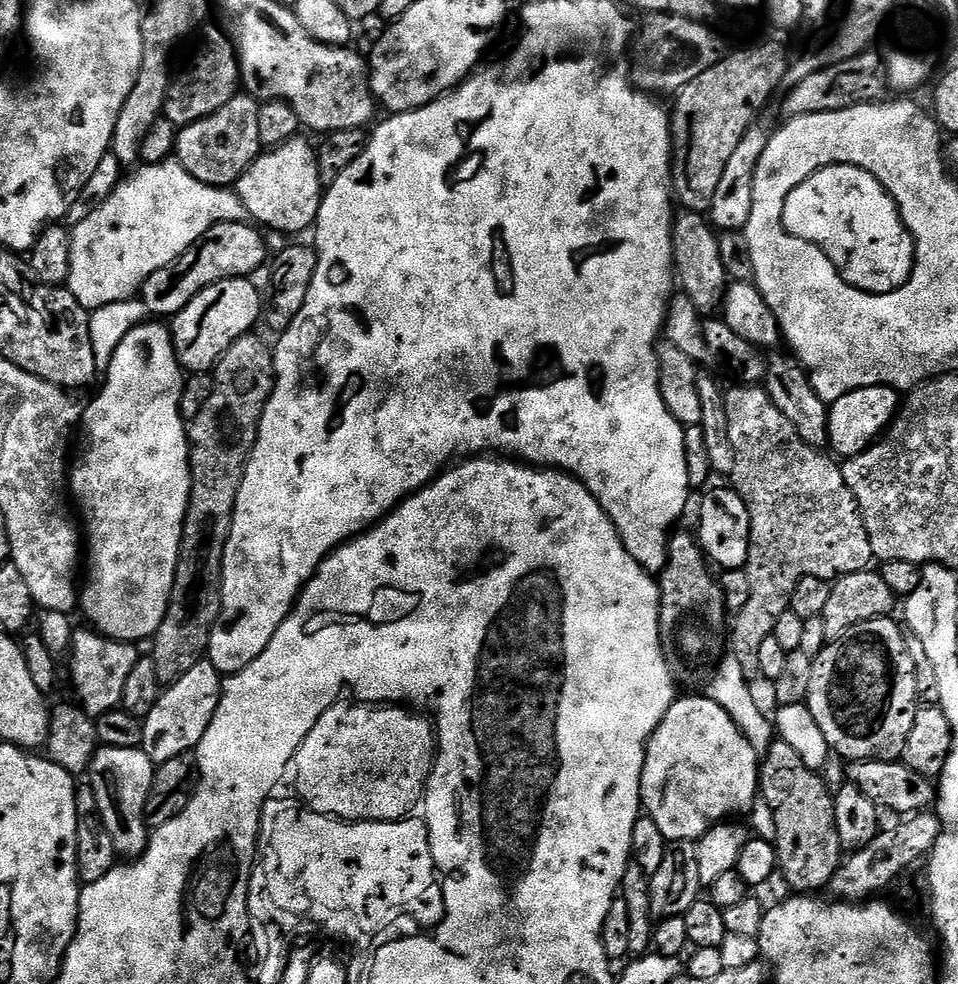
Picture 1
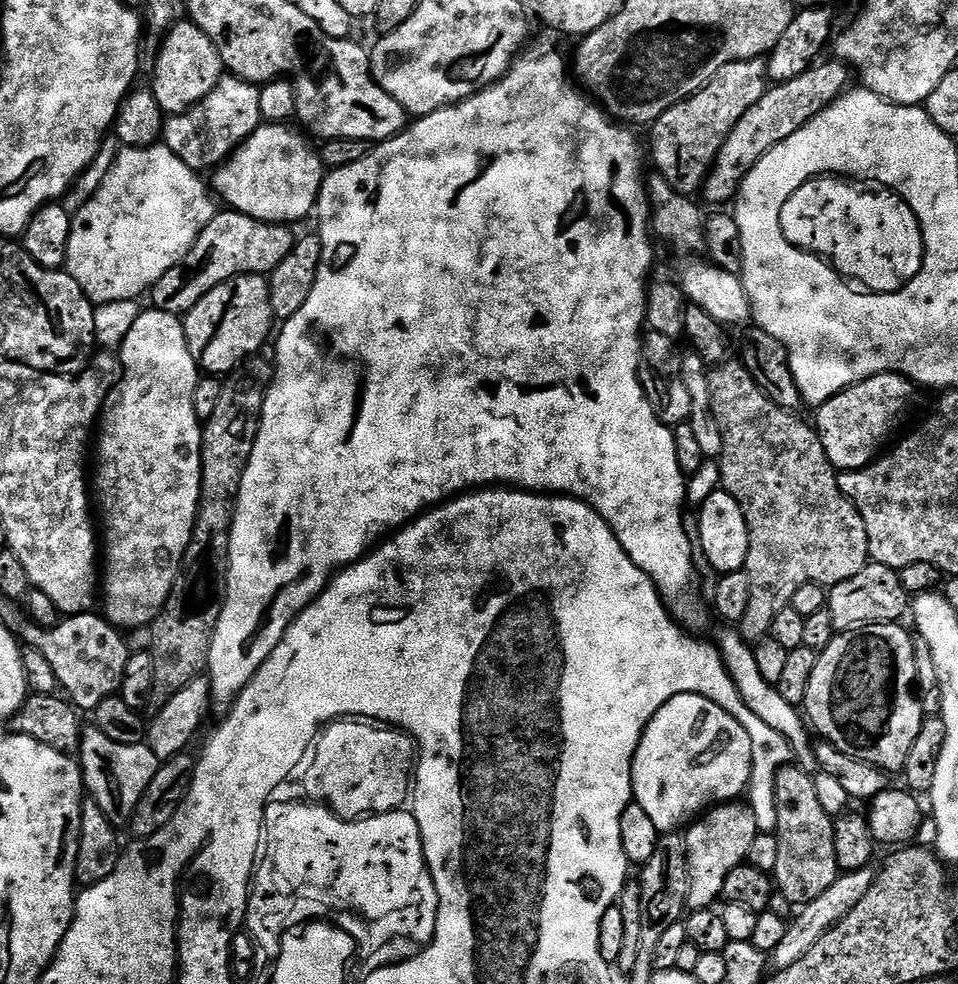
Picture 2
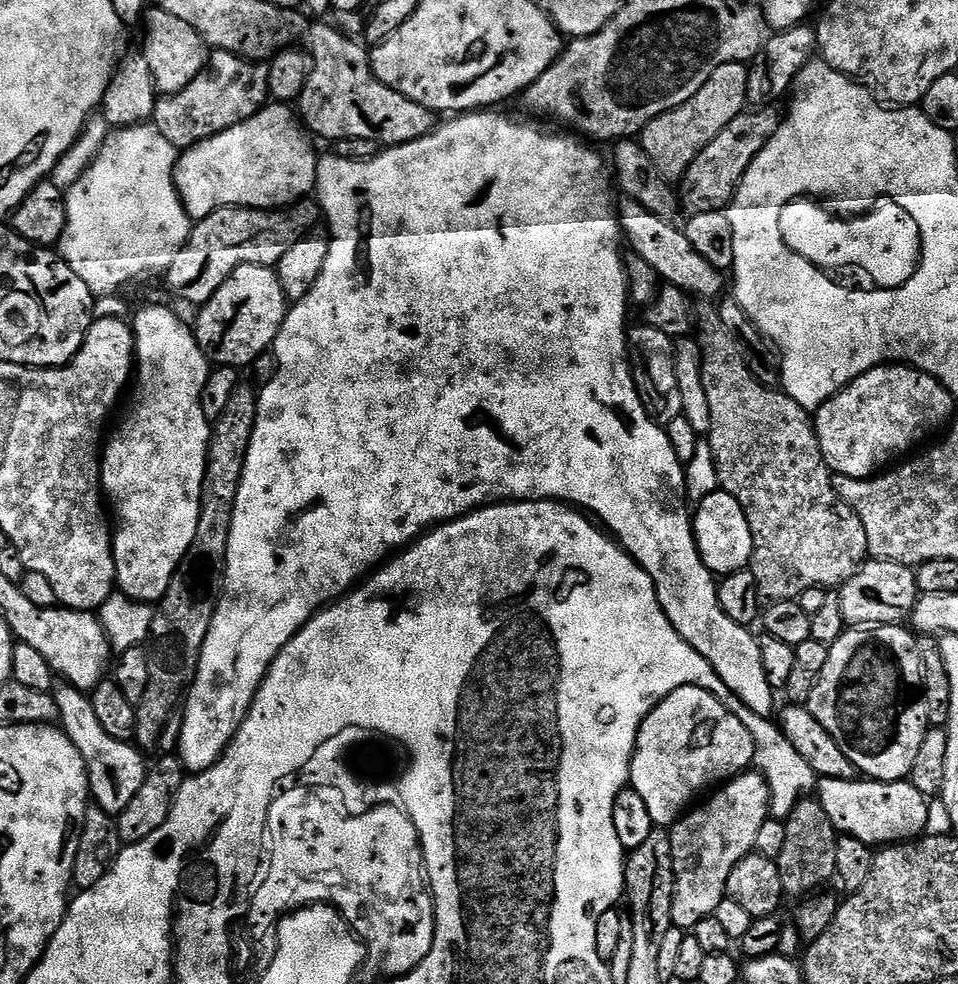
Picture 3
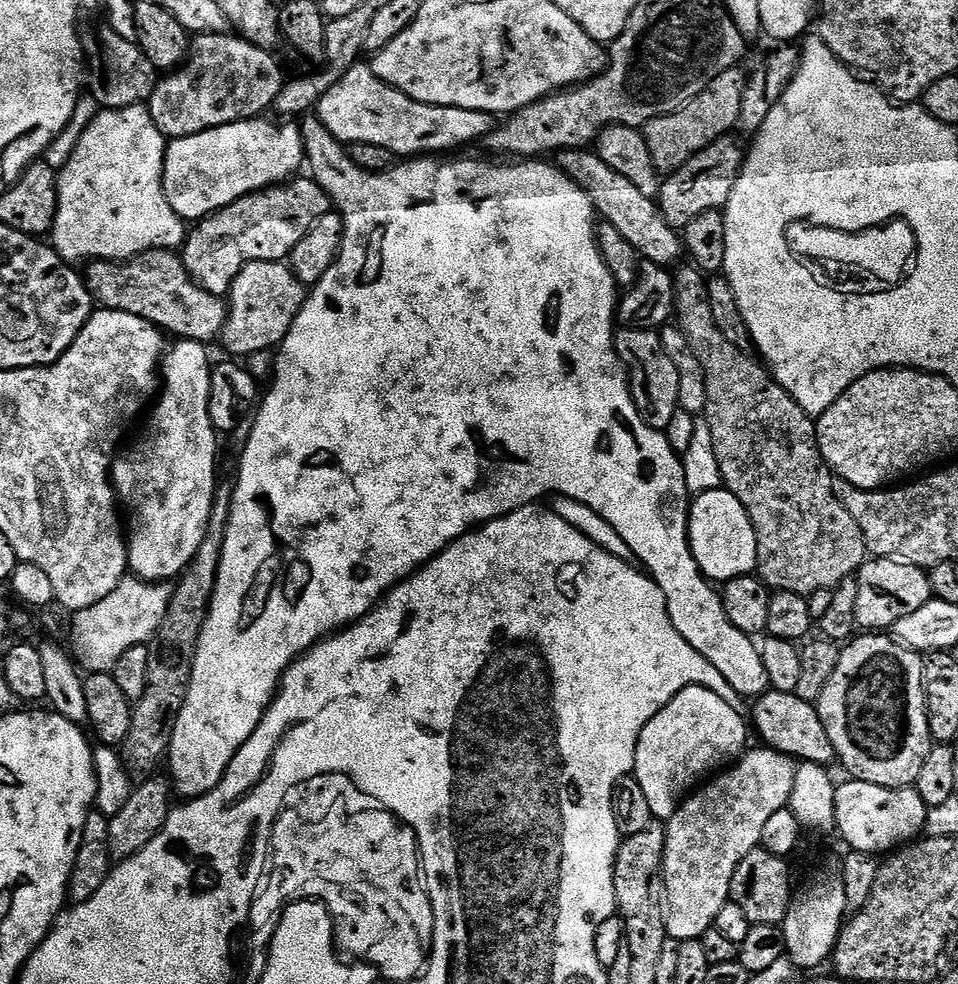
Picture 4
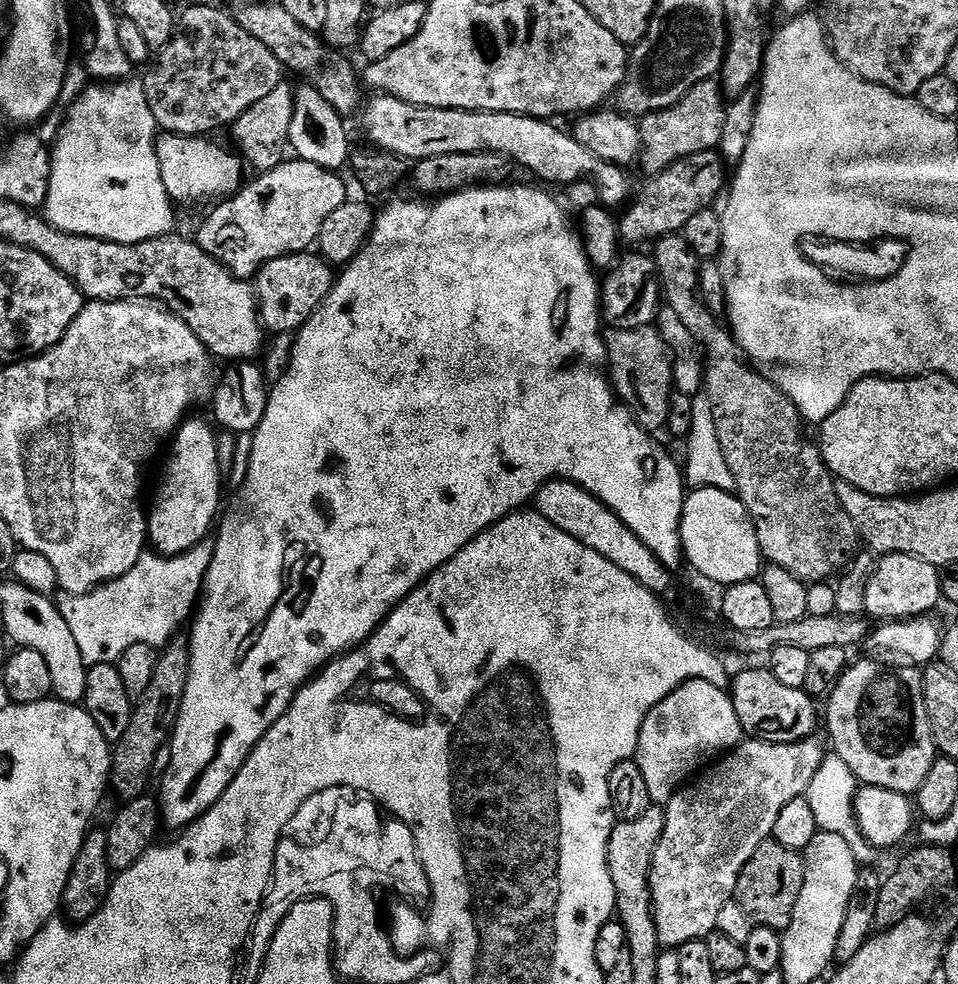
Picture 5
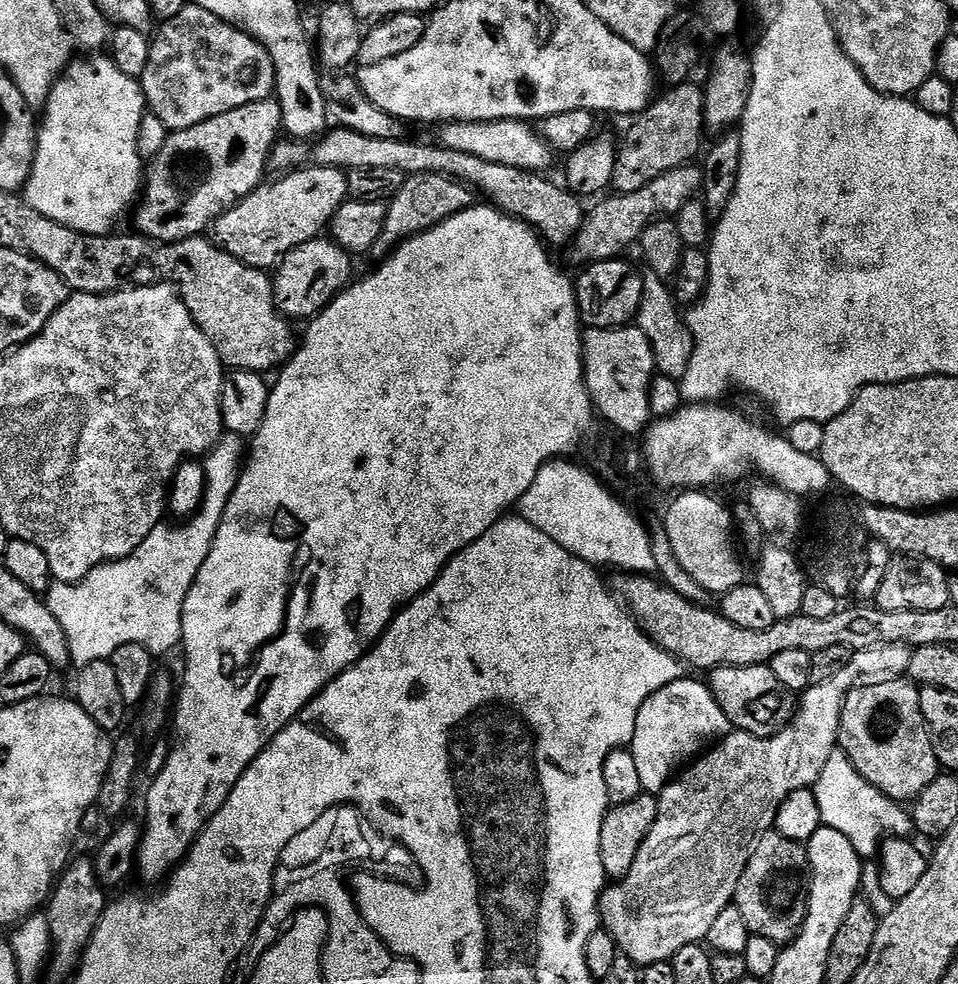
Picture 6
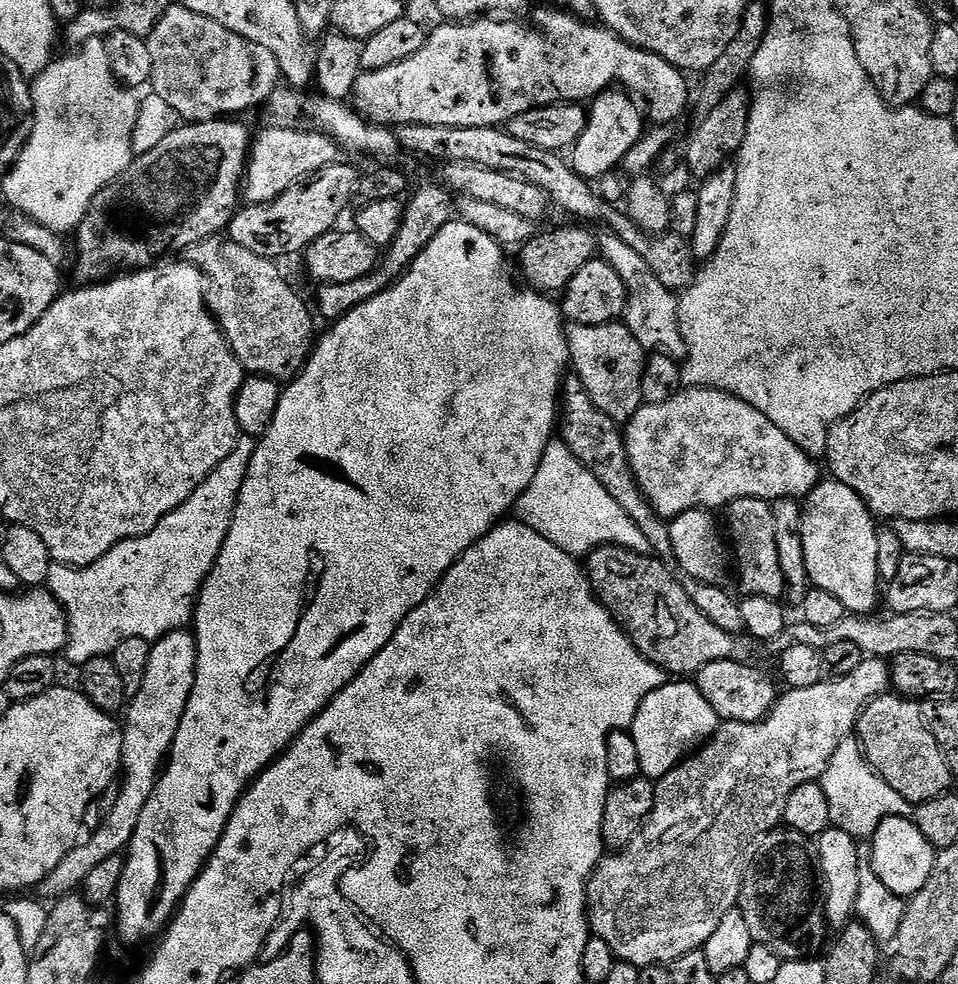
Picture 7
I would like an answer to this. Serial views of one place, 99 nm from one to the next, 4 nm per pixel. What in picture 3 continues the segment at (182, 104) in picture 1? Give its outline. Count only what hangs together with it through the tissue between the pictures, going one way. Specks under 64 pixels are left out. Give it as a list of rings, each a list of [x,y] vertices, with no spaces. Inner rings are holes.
[[[155,6],[145,11],[143,28],[142,53],[150,66],[150,76],[157,93],[173,96],[186,90],[186,86],[190,86],[190,82],[198,78],[210,55],[210,49],[198,34],[198,30],[194,30],[194,26],[189,26],[187,22],[182,22],[182,18],[174,18],[174,14],[166,14],[166,10]]]

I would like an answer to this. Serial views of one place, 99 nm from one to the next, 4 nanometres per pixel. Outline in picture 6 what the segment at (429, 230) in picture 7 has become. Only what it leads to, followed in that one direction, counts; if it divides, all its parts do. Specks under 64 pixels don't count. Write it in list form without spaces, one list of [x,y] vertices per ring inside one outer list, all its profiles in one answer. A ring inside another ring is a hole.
[[[414,174],[407,177],[402,190],[398,190],[398,194],[394,194],[394,198],[387,201],[386,222],[378,242],[374,242],[370,253],[371,259],[376,259],[376,262],[387,260],[410,237],[417,236],[419,232],[428,232],[434,226],[446,222],[450,217],[465,212],[468,208],[477,207],[477,204],[476,189],[462,180],[456,180],[453,176]]]

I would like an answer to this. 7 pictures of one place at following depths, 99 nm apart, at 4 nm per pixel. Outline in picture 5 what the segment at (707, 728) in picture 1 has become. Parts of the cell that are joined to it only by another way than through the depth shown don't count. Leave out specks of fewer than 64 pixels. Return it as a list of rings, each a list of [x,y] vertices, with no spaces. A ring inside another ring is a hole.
[[[690,680],[671,692],[654,706],[654,710],[650,710],[646,722],[642,722],[634,757],[642,770],[642,778],[646,778],[653,805],[667,806],[672,795],[705,765],[731,752],[744,739],[731,695],[725,689],[710,686],[710,682]]]

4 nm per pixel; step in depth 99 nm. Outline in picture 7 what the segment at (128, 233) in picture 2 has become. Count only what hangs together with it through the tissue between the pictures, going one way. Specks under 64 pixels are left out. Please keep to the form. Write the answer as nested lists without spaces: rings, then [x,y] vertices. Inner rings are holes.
[[[103,39],[87,40],[86,43],[79,45],[69,56],[53,59],[52,63],[46,66],[41,73],[31,81],[32,89],[32,135],[29,136],[22,154],[16,159],[16,164],[3,177],[4,196],[13,204],[15,211],[21,216],[34,218],[42,226],[61,234],[71,233],[80,227],[80,224],[86,218],[94,198],[107,184],[113,184],[133,162],[134,155],[131,148],[131,136],[134,134],[135,122],[139,116],[140,100],[135,91],[129,90],[116,79],[116,75],[110,70],[110,54],[108,45]]]

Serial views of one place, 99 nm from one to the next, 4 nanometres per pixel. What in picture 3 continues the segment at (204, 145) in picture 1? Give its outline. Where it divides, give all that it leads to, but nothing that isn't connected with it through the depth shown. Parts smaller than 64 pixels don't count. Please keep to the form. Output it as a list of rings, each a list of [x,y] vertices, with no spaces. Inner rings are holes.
[[[213,51],[203,70],[182,90],[173,96],[161,95],[151,116],[151,123],[178,150],[193,147],[219,132],[246,122],[269,103],[268,66],[264,62],[244,60],[229,52]]]

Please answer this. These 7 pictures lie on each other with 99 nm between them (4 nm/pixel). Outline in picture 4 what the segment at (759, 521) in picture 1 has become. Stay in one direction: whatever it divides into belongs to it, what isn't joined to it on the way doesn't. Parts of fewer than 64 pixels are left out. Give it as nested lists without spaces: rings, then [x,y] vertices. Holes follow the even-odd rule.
[[[695,266],[687,267],[677,267],[674,272],[674,324],[682,334],[686,334],[686,342],[690,342],[690,350],[694,350],[694,358],[698,358],[698,362],[704,371],[706,406],[704,407],[703,415],[710,426],[714,468],[722,481],[723,487],[732,492],[734,498],[738,498],[738,502],[742,502],[742,506],[746,506],[746,514],[750,514],[750,522],[754,526],[754,534],[758,542],[756,572],[759,579],[763,580],[769,589],[778,592],[793,592],[799,596],[808,596],[813,592],[826,590],[827,588],[837,588],[843,580],[855,576],[860,571],[866,557],[869,555],[869,551],[866,542],[862,538],[862,530],[858,530],[858,522],[854,522],[854,518],[850,518],[850,510],[846,510],[846,506],[842,506],[842,502],[838,502],[838,498],[834,498],[834,490],[832,489],[834,476],[828,467],[828,463],[825,462],[820,453],[820,447],[816,441],[816,425],[813,417],[804,413],[802,406],[798,406],[798,402],[794,402],[791,394],[777,380],[772,379],[763,363],[757,362],[755,364],[751,360],[753,357],[749,353],[738,350],[738,346],[734,346],[734,342],[726,342],[726,334],[722,334],[722,330],[718,330],[718,322],[714,322],[714,310],[710,310],[710,298],[708,297],[705,273]]]

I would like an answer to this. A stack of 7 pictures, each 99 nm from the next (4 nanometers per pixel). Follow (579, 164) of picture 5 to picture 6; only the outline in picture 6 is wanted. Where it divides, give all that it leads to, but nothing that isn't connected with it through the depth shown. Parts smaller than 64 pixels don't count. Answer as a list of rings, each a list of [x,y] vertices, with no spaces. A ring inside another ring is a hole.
[[[454,120],[439,129],[439,143],[450,150],[462,150],[462,154],[474,154],[486,162],[498,162],[502,166],[514,166],[527,172],[547,173],[552,164],[552,147],[531,123],[522,120],[487,120],[486,122],[466,122]]]

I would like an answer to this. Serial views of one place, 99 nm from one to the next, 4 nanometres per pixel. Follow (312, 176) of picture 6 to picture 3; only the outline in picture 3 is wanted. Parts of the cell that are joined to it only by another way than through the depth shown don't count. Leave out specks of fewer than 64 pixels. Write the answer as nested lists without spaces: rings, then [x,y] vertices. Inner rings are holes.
[[[297,202],[275,210],[267,208],[222,208],[204,220],[193,223],[186,246],[178,250],[174,262],[166,270],[168,288],[180,300],[202,306],[212,297],[243,264],[266,264],[275,266],[303,236],[317,227],[316,219],[322,213],[315,203]]]

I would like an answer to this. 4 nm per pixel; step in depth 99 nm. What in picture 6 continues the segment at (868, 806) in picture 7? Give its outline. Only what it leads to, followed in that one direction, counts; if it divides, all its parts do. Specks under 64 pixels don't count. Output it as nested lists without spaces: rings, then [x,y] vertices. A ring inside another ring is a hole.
[[[837,750],[830,754],[830,762],[826,762],[826,770],[822,770],[814,791],[818,798],[818,810],[822,810],[823,827],[839,830],[845,838],[850,838],[854,850],[862,858],[875,857],[889,833],[893,837],[908,838],[916,832],[911,811],[866,782],[845,752]]]

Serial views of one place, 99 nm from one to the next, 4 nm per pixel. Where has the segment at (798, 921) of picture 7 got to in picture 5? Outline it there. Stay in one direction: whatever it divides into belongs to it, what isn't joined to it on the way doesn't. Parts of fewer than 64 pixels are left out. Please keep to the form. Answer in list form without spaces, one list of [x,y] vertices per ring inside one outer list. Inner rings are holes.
[[[769,842],[758,846],[758,850],[754,850],[754,858],[746,862],[738,878],[734,899],[742,906],[742,910],[746,910],[753,925],[772,928],[775,932],[783,934],[790,926],[790,918],[794,914],[794,902],[798,902],[798,894],[802,894],[803,877],[803,855],[792,852],[781,844]]]

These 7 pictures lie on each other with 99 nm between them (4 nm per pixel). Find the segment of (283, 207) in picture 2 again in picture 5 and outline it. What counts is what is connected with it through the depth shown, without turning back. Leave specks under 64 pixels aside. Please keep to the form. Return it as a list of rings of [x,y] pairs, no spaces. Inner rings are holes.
[[[161,133],[156,140],[156,157],[163,185],[173,203],[196,202],[208,198],[224,198],[242,184],[244,164],[235,152],[210,142],[205,137],[184,137]]]

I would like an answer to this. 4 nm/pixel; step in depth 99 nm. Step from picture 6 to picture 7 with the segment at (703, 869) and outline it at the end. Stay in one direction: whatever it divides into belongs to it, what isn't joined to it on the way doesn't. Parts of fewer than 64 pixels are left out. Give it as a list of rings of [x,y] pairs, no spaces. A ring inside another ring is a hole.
[[[865,658],[854,670],[850,670],[848,676],[837,680],[825,678],[818,686],[806,686],[806,690],[793,688],[785,691],[777,699],[776,704],[768,711],[763,720],[756,722],[734,722],[733,720],[721,723],[716,733],[695,752],[684,757],[678,767],[670,770],[661,780],[655,781],[656,801],[645,818],[644,825],[630,838],[625,848],[613,851],[605,855],[592,871],[592,877],[588,879],[588,891],[586,893],[586,911],[588,913],[588,926],[591,935],[602,938],[606,946],[616,955],[617,961],[637,966],[649,964],[671,965],[672,961],[682,958],[682,954],[690,954],[703,949],[705,942],[718,930],[718,922],[726,918],[731,908],[740,903],[740,891],[744,881],[744,871],[750,863],[750,849],[759,841],[766,832],[779,829],[784,819],[786,810],[786,798],[798,790],[798,786],[819,781],[824,775],[830,758],[834,758],[834,750],[838,750],[838,742],[849,739],[853,735],[860,712],[871,702],[875,696],[883,696],[890,688],[890,664],[884,658]]]

